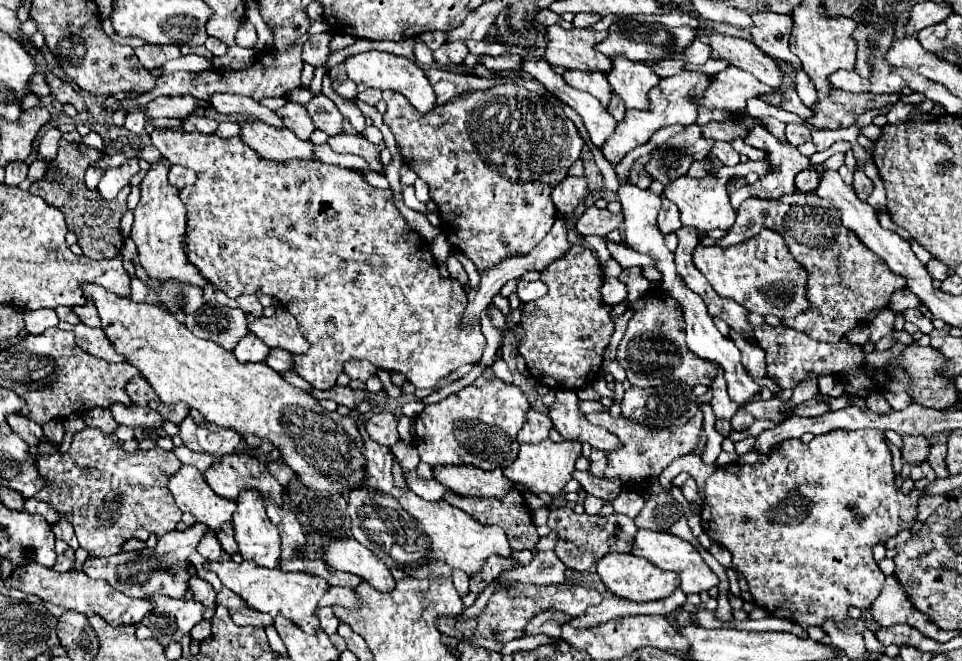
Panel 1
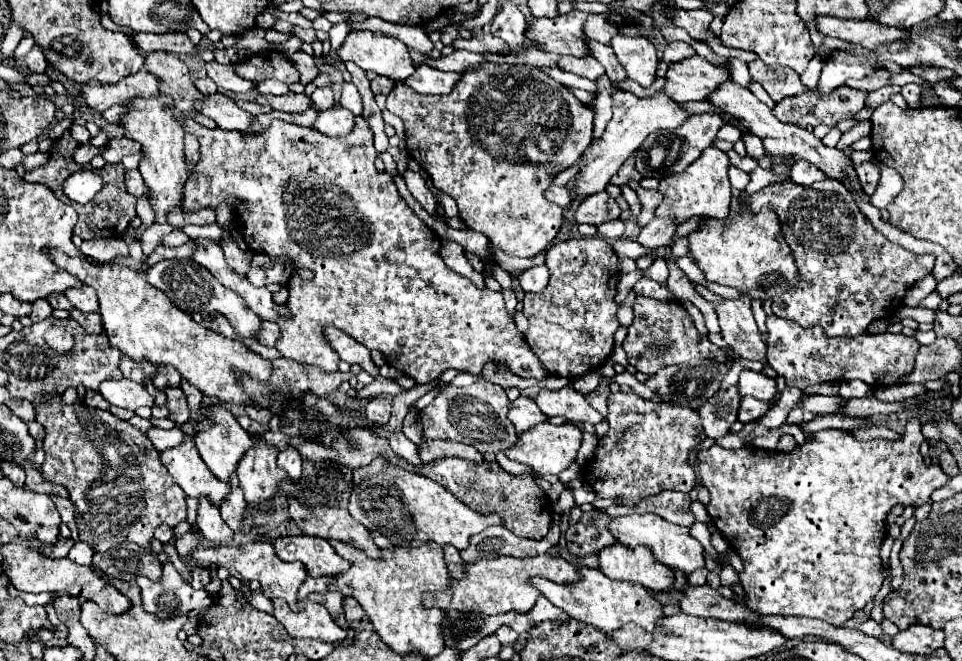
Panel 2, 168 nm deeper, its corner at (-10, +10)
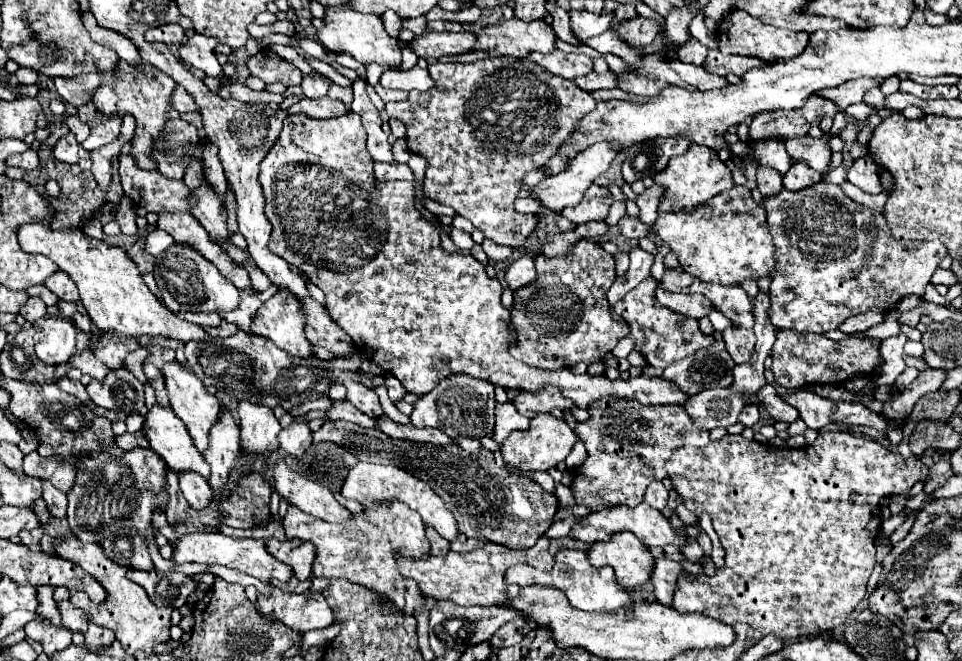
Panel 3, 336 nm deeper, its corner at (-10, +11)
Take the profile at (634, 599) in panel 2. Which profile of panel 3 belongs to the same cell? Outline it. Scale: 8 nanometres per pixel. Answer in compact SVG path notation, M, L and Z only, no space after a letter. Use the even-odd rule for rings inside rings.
M579 549L557 553L555 567L549 573L539 573L527 565L515 565L515 567L511 567L511 571L507 571L507 583L515 583L519 587L529 587L529 585L555 587L567 595L567 599L573 603L573 607L583 609L583 611L615 615L617 611L623 609L625 615L633 615L633 605L635 605L633 593L615 581L615 573L611 567L601 567L601 569L591 567L585 551L579 551Z

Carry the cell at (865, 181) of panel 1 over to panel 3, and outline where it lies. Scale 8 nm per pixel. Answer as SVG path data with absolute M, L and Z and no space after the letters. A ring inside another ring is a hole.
M861 157L853 163L853 167L847 173L847 179L857 185L865 193L881 193L881 181L879 181L879 167L871 157Z

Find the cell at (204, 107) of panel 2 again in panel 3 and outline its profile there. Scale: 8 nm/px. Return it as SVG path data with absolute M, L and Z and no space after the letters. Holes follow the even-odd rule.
M177 87L177 89L175 89L175 95L173 95L173 109L177 109L179 113L199 111L199 107L197 107L193 95L187 93L183 87Z

